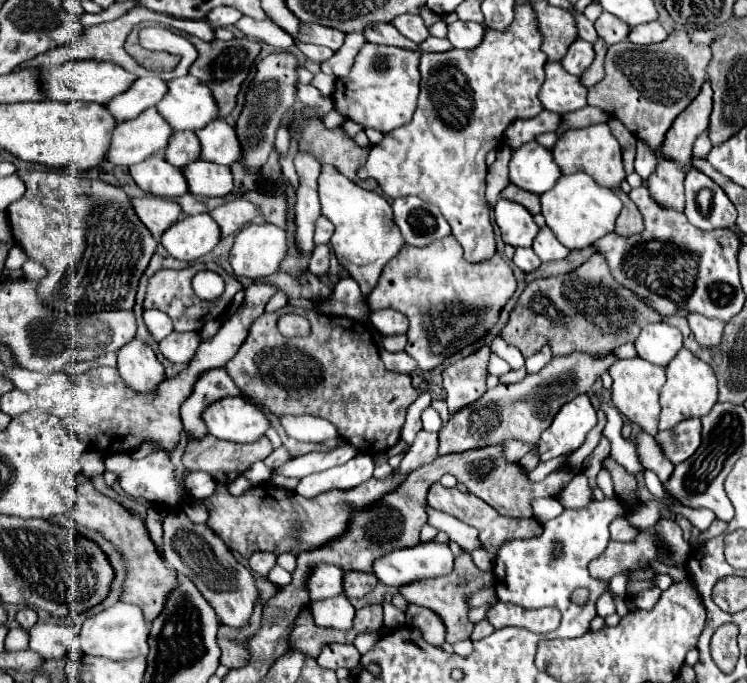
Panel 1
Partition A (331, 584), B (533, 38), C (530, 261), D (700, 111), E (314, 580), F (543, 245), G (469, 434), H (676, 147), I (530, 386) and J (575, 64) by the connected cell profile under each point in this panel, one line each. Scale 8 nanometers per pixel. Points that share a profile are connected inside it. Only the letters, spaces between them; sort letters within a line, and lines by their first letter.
A E
B
C
D H
F
G I
J

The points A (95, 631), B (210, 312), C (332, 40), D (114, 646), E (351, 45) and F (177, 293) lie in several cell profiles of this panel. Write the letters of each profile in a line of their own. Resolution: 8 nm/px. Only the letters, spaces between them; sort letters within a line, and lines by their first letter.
A D
B F
C
E

